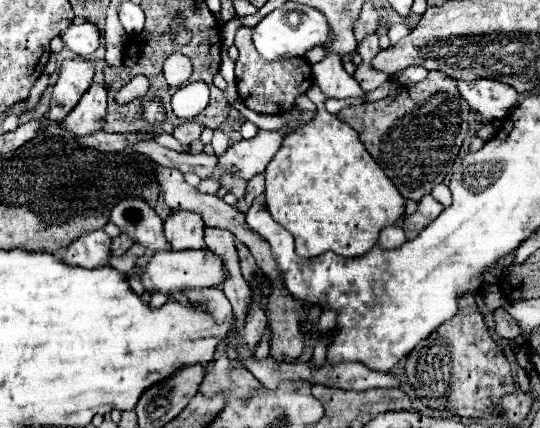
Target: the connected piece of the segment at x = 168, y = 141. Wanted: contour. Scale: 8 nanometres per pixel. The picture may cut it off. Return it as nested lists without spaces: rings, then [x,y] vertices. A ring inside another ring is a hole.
[[[153,132],[153,134],[151,134],[151,138],[153,138],[155,142],[159,142],[161,146],[165,146],[165,148],[171,148],[171,150],[183,150],[183,152],[189,152],[189,146],[185,146],[185,148],[183,148],[183,146],[181,146],[181,144],[179,144],[179,142],[177,142],[177,140],[173,138],[173,136],[171,136],[171,134],[155,134],[155,132]]]

